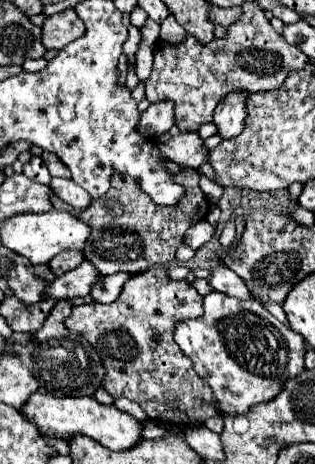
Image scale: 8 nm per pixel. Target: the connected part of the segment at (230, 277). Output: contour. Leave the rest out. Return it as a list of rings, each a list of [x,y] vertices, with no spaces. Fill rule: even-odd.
[[[219,267],[213,271],[213,277],[209,279],[211,287],[215,291],[221,291],[229,297],[235,297],[235,299],[249,299],[249,301],[259,301],[259,299],[253,299],[253,295],[249,295],[249,287],[245,287],[245,283],[241,283],[241,277],[233,271],[229,271],[227,267]]]

